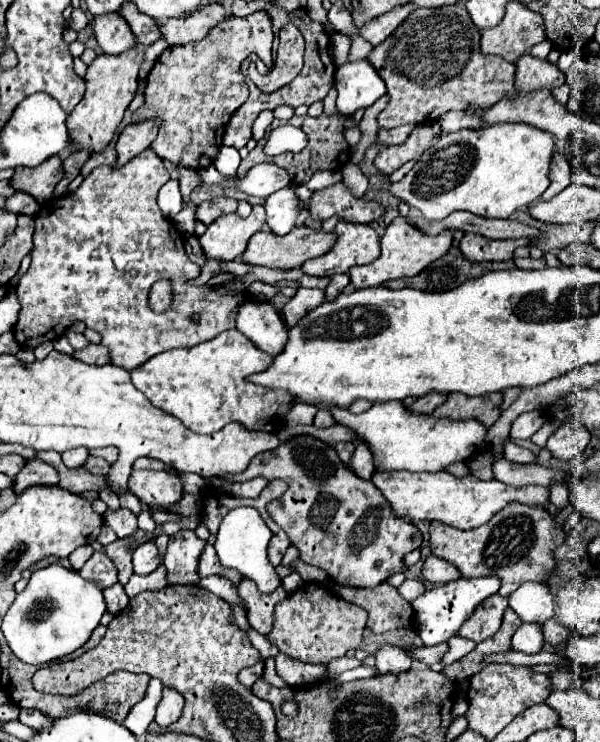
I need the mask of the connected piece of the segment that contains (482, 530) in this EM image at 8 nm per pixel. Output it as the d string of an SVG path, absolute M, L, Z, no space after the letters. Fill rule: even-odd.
M508 504L506 508L502 508L490 522L468 530L468 532L458 532L458 528L440 524L440 522L432 522L430 526L430 548L432 554L438 558L444 558L448 562L452 562L464 578L480 578L480 576L496 576L500 578L502 586L500 586L500 594L510 596L520 584L524 582L544 582L548 580L550 572L556 568L556 558L554 550L566 540L564 530L560 530L554 524L554 516L548 514L544 508L528 508L524 504Z

